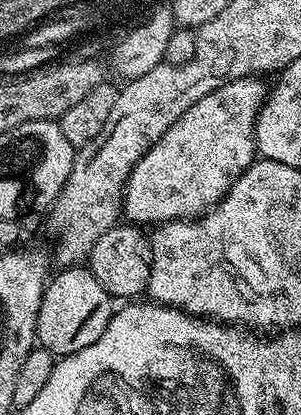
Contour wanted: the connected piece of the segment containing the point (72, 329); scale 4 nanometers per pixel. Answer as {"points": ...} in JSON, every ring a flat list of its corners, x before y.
{"points":[[85,265,67,266,57,272,55,278,53,275,47,281,46,291,42,293,36,342,55,356,65,356,88,348,88,344,96,344,104,336,104,328,108,328,116,306,104,284]]}

